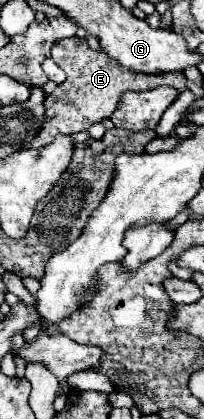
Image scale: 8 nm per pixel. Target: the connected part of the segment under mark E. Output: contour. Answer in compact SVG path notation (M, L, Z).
M77 36L57 42L51 50L51 58L67 74L67 80L63 84L59 84L53 90L53 94L49 94L45 98L47 118L43 122L41 132L37 134L37 138L33 142L27 144L27 148L41 148L45 144L51 144L55 140L55 136L59 136L59 134L75 134L75 132L87 130L93 124L109 118L115 112L115 108L121 100L121 94L127 90L139 92L139 90L153 90L159 86L171 86L171 88L177 88L179 92L187 90L183 72L135 74L131 70L125 70L117 60L109 58L105 54L105 50L91 50L89 44Z

